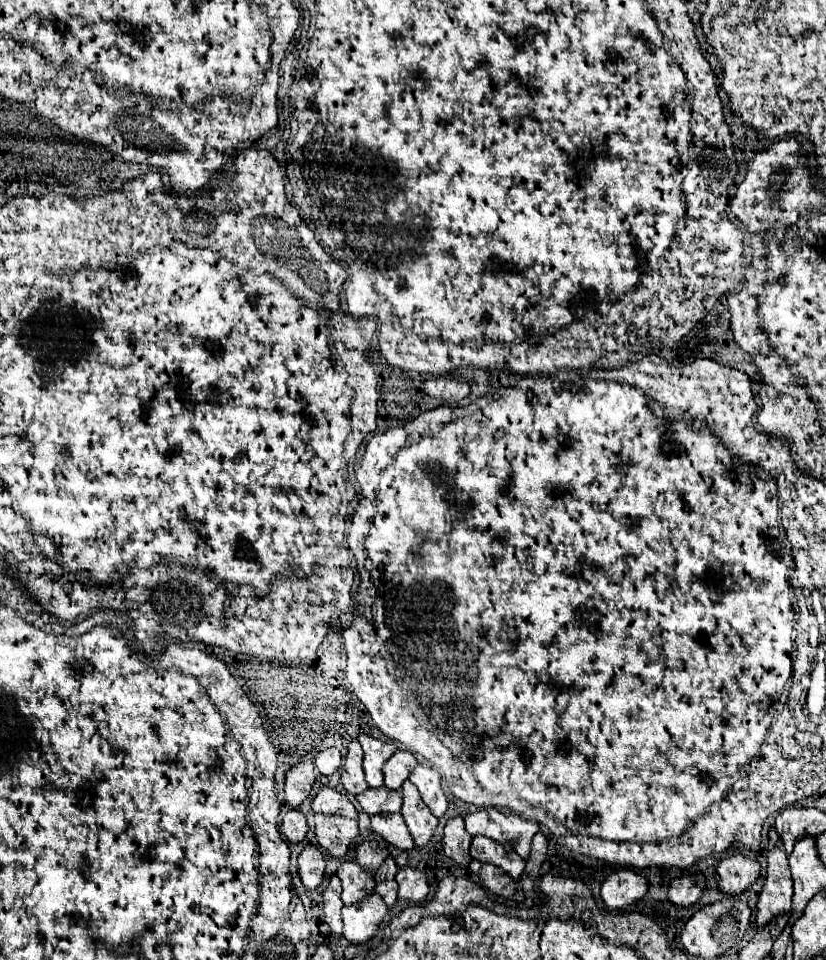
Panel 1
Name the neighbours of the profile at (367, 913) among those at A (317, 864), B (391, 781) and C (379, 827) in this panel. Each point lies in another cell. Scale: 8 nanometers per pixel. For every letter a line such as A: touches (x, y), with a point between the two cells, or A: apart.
A: apart
B: apart
C: apart

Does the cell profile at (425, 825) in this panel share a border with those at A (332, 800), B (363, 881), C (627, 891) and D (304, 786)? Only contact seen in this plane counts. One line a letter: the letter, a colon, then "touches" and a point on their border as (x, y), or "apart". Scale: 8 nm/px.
A: apart
B: apart
C: apart
D: apart

